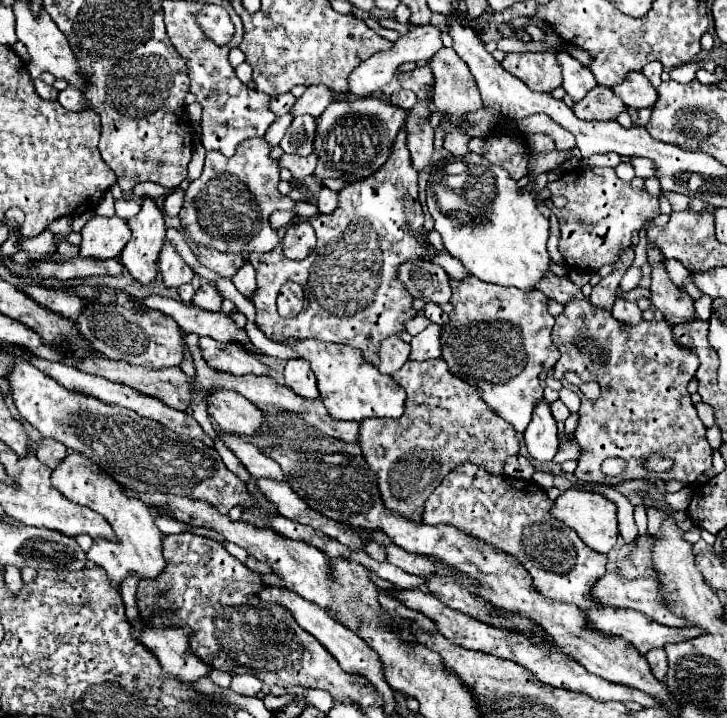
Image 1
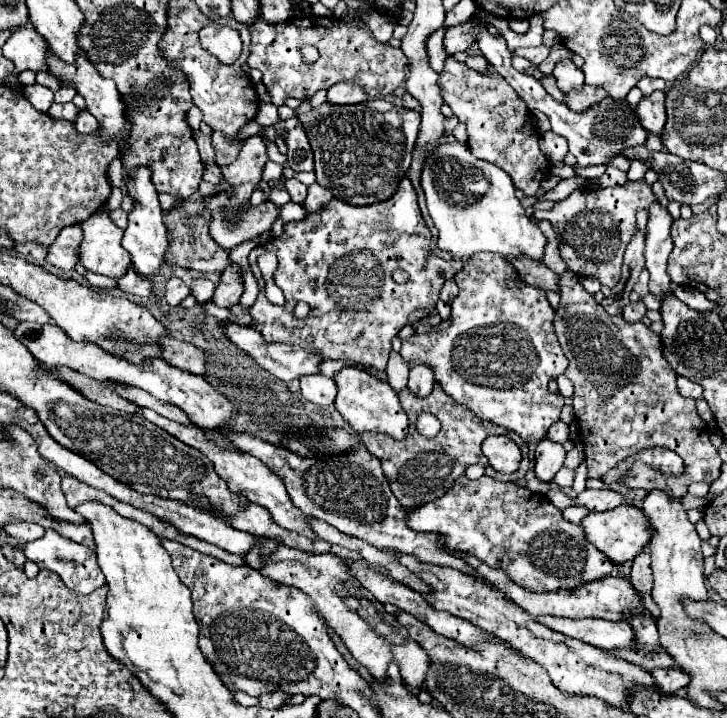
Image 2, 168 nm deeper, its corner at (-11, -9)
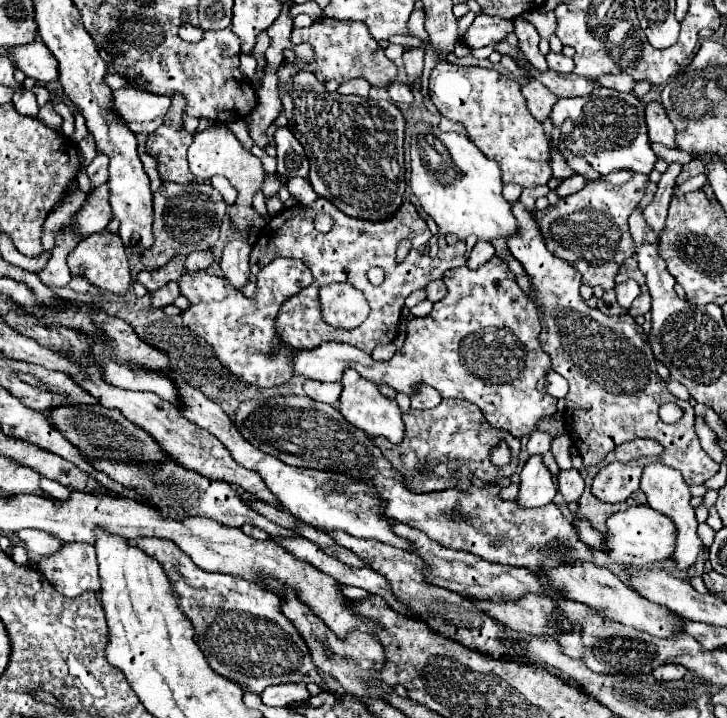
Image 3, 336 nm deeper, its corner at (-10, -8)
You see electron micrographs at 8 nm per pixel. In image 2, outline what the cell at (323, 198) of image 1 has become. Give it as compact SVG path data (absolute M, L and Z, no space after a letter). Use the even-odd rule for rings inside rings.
M313 183L313 185L309 185L309 195L307 195L303 207L307 209L307 213L317 213L317 211L323 211L329 205L331 199L333 199L331 191Z

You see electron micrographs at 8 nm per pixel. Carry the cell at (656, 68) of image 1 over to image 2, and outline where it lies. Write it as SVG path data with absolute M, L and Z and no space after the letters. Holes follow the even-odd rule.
M643 77L643 79L637 83L637 87L641 89L643 95L649 95L649 93L653 93L653 91L657 91L657 89L665 91L665 89L667 89L667 83L665 83L663 79L649 79L649 77Z

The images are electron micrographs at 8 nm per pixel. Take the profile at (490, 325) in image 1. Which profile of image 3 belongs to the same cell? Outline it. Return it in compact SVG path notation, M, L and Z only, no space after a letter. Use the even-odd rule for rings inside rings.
M498 256L478 270L470 270L466 266L452 268L442 276L442 280L448 294L434 304L428 316L412 318L408 322L406 342L388 362L376 362L354 346L326 342L314 350L294 350L294 374L320 382L340 382L344 370L354 368L370 382L392 386L396 392L408 396L412 396L418 386L426 384L438 390L442 398L462 398L476 404L492 428L504 430L514 438L528 436L534 432L542 416L552 416L556 412L556 398L538 388L538 382L546 376L546 372L550 372L550 358L548 354L542 354L538 346L540 320L534 302L520 290L514 274Z

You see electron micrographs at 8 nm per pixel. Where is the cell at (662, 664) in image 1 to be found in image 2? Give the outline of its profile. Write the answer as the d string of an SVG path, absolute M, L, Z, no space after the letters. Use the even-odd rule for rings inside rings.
M653 669L651 675L659 691L667 691L669 695L687 685L687 673L681 669Z

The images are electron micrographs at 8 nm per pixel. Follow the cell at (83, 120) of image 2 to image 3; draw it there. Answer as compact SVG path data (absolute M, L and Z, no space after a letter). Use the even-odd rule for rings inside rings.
M90 134L86 136L86 140L82 140L80 144L78 144L78 150L80 150L80 164L86 168L92 160L94 160L94 156L96 156L96 146L94 146L94 138L90 138Z

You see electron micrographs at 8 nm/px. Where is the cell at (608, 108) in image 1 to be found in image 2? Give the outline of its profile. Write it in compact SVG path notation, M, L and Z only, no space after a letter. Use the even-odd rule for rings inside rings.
M585 85L583 91L575 91L575 95L567 95L567 107L571 111L577 111L577 113L583 113L587 109L591 109L593 105L601 103L603 99L607 99L607 91L599 89L599 87L589 87Z

